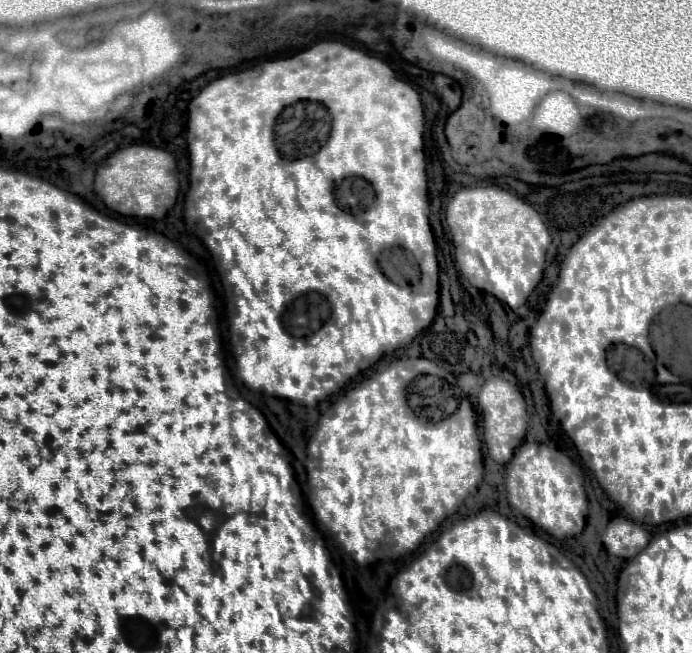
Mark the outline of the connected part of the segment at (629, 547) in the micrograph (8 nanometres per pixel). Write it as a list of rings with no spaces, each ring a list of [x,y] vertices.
[[[614,517],[602,533],[602,543],[606,551],[622,559],[638,555],[648,545],[648,541],[650,535],[644,531],[644,527],[628,517]]]

